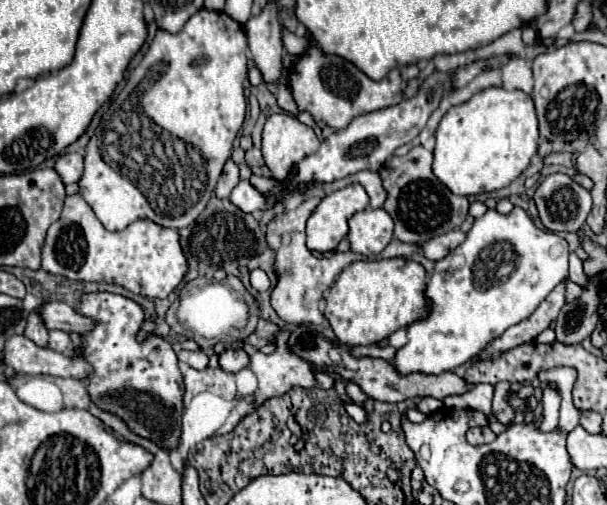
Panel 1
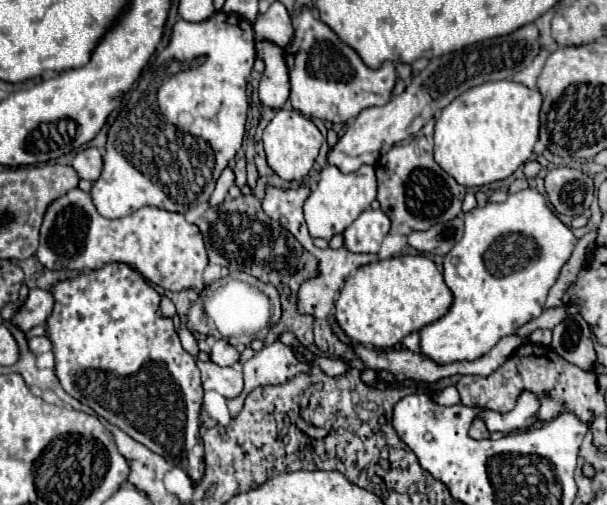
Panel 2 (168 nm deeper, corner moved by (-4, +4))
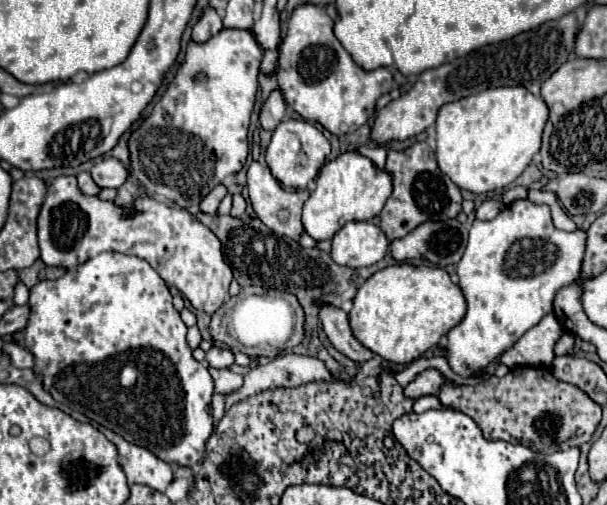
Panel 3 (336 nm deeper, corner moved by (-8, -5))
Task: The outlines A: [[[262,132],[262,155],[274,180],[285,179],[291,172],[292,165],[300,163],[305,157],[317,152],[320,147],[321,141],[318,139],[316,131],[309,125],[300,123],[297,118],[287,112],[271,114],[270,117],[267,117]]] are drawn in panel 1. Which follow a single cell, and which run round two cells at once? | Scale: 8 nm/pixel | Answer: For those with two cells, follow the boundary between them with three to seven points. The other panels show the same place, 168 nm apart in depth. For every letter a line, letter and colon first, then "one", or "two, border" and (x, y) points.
A: one

